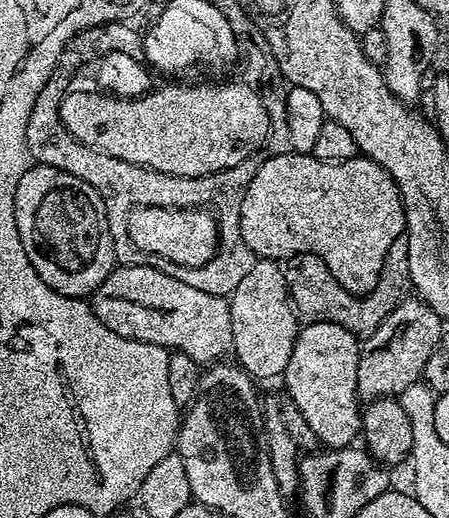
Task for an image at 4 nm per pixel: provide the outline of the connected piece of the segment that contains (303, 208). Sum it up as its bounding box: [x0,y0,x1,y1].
[242,152,405,295]

